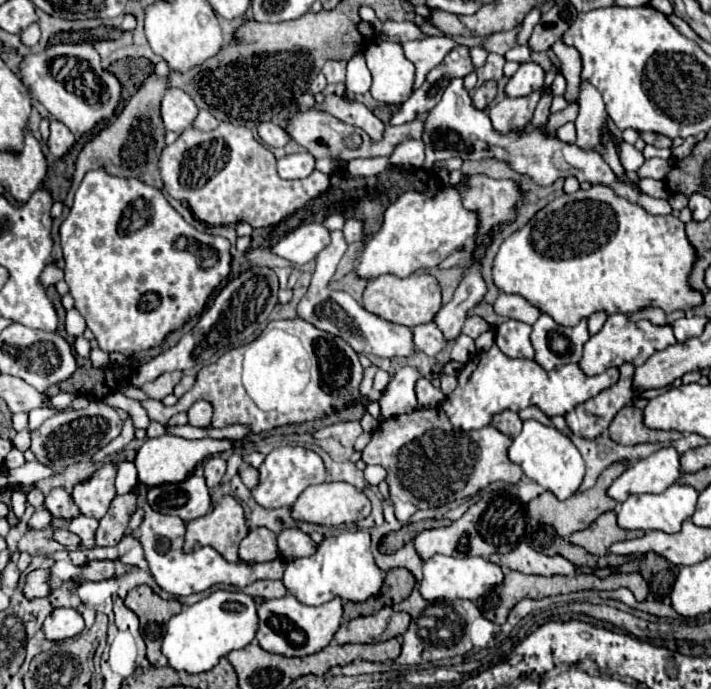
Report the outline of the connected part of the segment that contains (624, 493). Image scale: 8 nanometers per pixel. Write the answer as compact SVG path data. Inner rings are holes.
M663 447L653 455L639 459L613 481L609 497L623 503L633 493L661 493L681 477L679 453L675 447Z

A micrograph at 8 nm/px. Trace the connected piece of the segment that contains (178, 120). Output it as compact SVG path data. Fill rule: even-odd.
M169 89L161 101L161 115L165 129L181 133L193 125L195 113L199 113L195 101L181 89Z

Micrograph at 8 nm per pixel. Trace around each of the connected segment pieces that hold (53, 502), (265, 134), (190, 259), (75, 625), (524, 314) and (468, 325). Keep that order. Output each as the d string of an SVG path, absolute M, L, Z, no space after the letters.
M65 487L51 489L51 493L45 497L45 507L51 511L51 515L63 519L73 519L75 515L79 515L79 509L71 501L71 493Z
M271 121L259 125L259 137L261 137L263 143L269 145L269 147L285 147L285 145L291 141L289 133L287 133L285 129L281 129L279 125L271 123Z
M105 169L89 171L83 177L83 181L75 193L73 207L59 227L59 237L61 237L61 247L63 247L63 259L65 259L65 283L71 289L71 295L75 299L75 307L85 317L87 327L95 333L95 339L103 351L121 351L121 353L133 355L133 353L147 351L151 347L161 345L171 331L181 329L189 319L193 319L195 315L199 315L203 311L209 295L217 289L221 279L225 279L231 271L231 243L225 237L215 237L215 235L197 231L167 203L167 199L163 197L163 193L159 189L149 187L139 179L125 179L125 177L109 175Z
M57 607L57 609L53 609L53 613L43 623L45 637L53 639L53 641L75 637L75 635L79 635L83 631L83 627L85 627L83 617L73 607Z
M499 293L499 297L493 303L493 309L495 309L497 315L503 315L507 319L517 319L517 321L523 321L523 323L529 323L529 325L533 325L539 317L539 309L529 305L519 295Z
M467 317L465 319L465 325L463 325L463 333L469 335L469 337L473 337L473 339L477 339L481 333L485 333L489 329L493 329L493 325L489 325L481 317Z

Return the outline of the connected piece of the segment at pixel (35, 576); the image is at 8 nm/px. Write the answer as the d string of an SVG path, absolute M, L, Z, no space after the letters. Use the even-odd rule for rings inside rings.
M47 569L31 571L31 573L27 575L27 583L25 583L23 593L25 593L29 599L33 599L33 597L45 597L45 595L49 593L47 577L49 577L49 571L47 571Z

